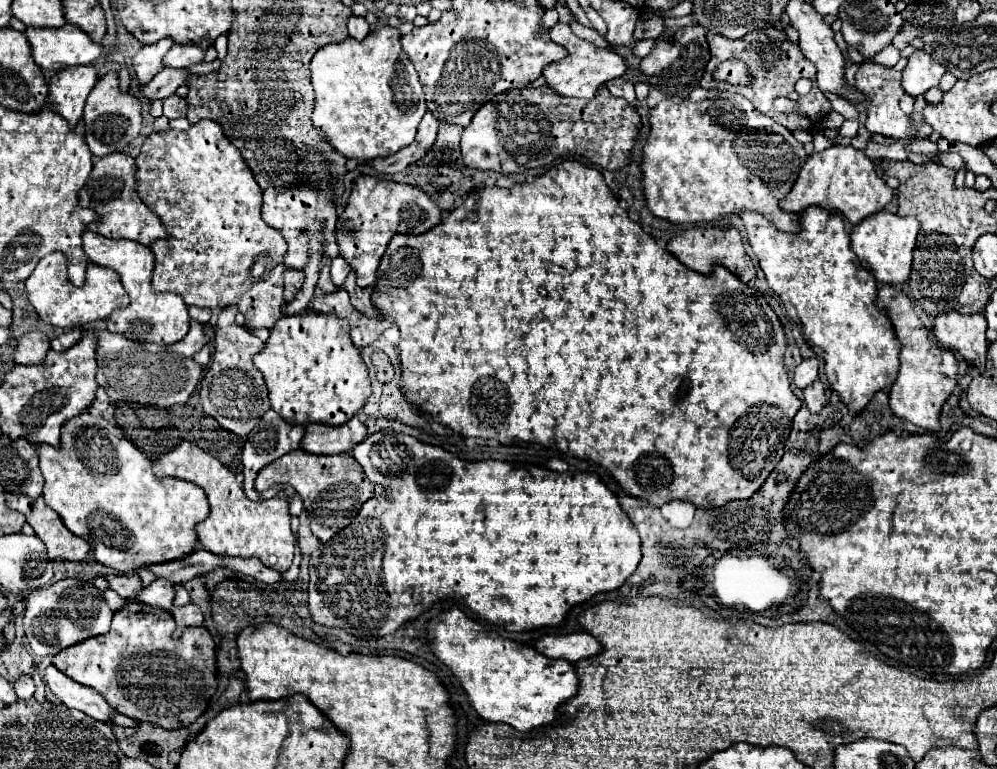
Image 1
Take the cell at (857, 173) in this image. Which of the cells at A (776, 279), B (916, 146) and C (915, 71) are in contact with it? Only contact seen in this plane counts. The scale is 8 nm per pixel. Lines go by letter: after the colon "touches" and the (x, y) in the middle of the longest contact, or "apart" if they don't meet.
A: touches (827, 209)
B: apart
C: apart

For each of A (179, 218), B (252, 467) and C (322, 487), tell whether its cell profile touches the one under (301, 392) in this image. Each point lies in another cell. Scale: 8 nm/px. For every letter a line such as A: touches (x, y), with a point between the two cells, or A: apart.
A: touches (276, 321)
B: touches (284, 418)
C: apart

